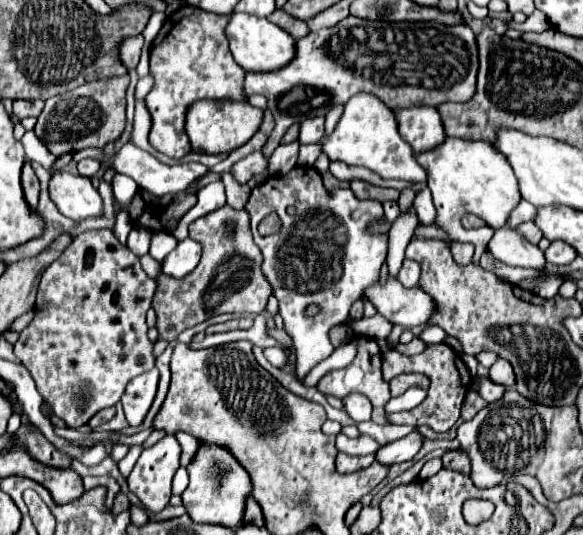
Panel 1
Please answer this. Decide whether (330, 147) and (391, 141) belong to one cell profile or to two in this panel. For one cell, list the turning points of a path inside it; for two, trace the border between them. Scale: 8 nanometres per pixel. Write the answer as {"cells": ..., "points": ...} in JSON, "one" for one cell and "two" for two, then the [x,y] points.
{"cells":"one","points":[[366,143],[381,141]]}

